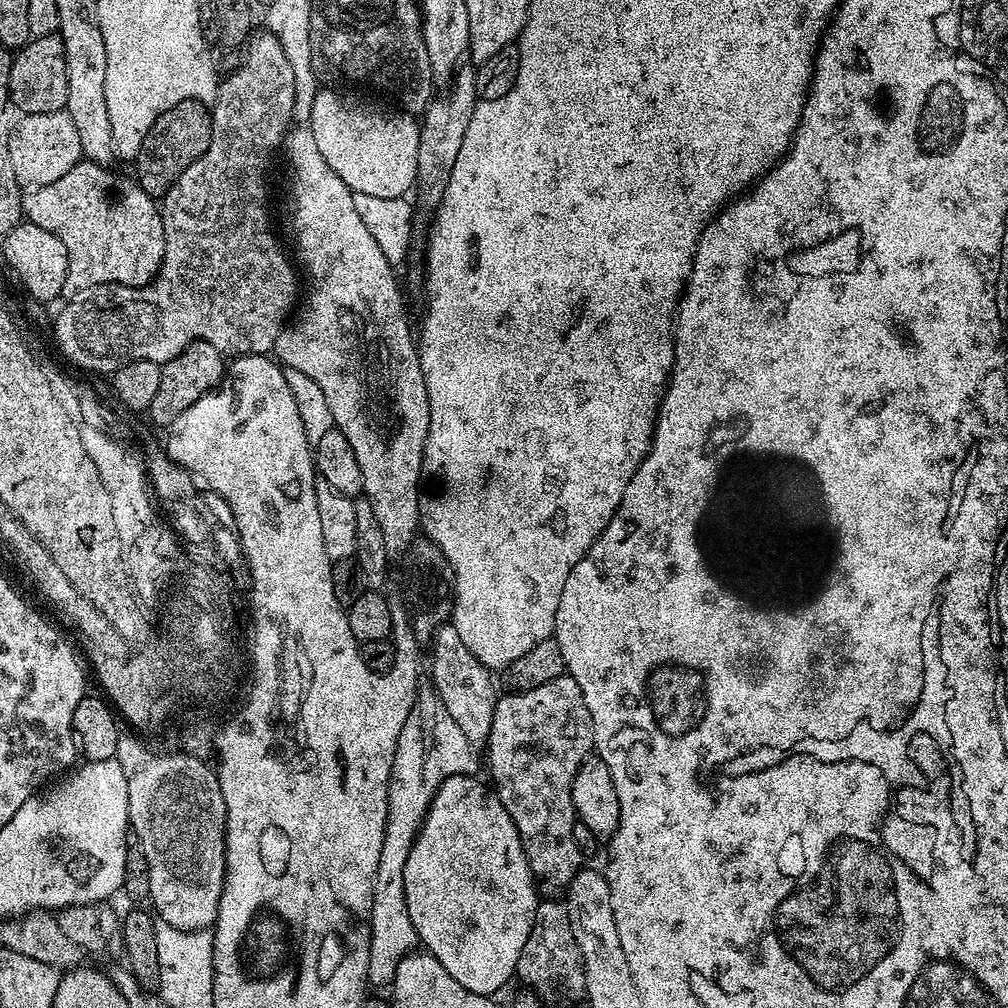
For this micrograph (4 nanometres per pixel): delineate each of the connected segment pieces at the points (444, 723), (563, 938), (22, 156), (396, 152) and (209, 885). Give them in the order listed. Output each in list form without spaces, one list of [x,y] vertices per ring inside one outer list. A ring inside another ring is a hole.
[[[421,691],[396,739],[396,753],[392,780],[388,784],[388,817],[382,842],[382,858],[378,858],[378,874],[374,878],[372,895],[372,937],[370,938],[369,985],[391,985],[396,977],[396,964],[417,947],[414,922],[406,910],[404,897],[404,867],[406,858],[424,824],[428,807],[432,804],[438,786],[451,776],[471,776],[477,770],[473,746],[466,742],[466,734],[450,718],[435,691]]]
[[[544,898],[537,903],[534,926],[530,930],[530,938],[526,938],[526,946],[522,946],[516,976],[524,979],[528,983],[525,985],[535,989],[545,1001],[585,999],[584,959],[578,950],[578,942],[574,942],[568,909],[559,899]]]
[[[67,111],[50,114],[24,114],[6,137],[10,162],[14,165],[14,178],[28,190],[38,186],[50,186],[50,182],[58,182],[62,174],[70,174],[75,164],[82,159],[78,130],[74,130],[74,122]]]
[[[321,87],[306,127],[314,134],[314,142],[322,158],[326,158],[326,166],[346,182],[351,192],[370,194],[370,198],[407,197],[413,191],[418,170],[418,138],[420,126],[415,116],[409,116],[403,110],[387,112],[384,108],[360,108],[360,100],[352,92],[335,92],[332,88]]]
[[[121,735],[114,758],[122,766],[122,774],[126,774],[128,823],[135,843],[136,840],[140,843],[140,852],[148,867],[151,907],[163,923],[178,930],[202,932],[211,929],[216,922],[226,870],[226,802],[222,798],[220,777],[198,758],[188,758],[182,750],[155,752],[139,740],[139,735],[132,735]]]

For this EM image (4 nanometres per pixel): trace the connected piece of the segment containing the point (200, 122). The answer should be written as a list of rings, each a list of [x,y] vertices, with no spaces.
[[[200,100],[178,102],[178,106],[167,108],[150,126],[146,138],[142,138],[142,146],[136,150],[134,179],[147,196],[163,198],[174,186],[174,182],[202,154],[206,154],[206,146],[210,146],[212,137],[212,114],[209,105]]]

